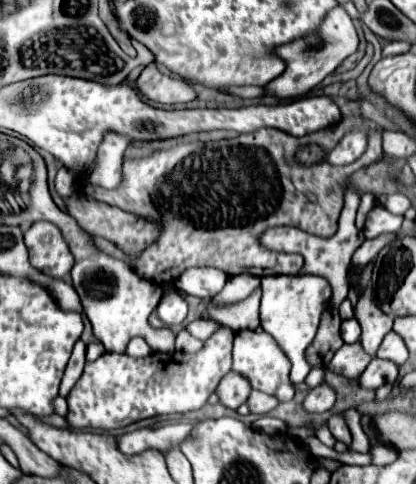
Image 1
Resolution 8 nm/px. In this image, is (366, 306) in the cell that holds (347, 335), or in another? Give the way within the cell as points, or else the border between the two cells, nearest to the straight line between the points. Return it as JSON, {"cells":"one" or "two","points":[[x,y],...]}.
{"cells":"two","points":[[354,318],[358,320],[358,323],[361,327],[360,342]]}

